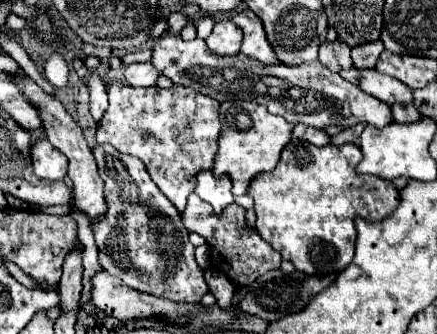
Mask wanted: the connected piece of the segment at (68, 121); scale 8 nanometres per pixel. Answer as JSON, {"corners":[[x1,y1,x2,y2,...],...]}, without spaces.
{"corners":[[18,71,16,73,16,85,26,93,26,97,36,105,40,107,40,117,42,117,42,123,44,123,44,129,46,129,46,135,48,135,48,141,58,149,62,151,68,161,70,161,70,169,68,169,68,177,72,179,74,183,74,207,80,209,82,213,88,215,88,219,92,223,100,223,104,217,106,217,106,211,108,211,108,203,104,199,104,181,102,177,98,175,98,167,96,167,96,159,82,135,82,129,76,125,76,121,70,117,70,113,62,107,62,103,50,95,46,95,30,77,26,77,24,71]]}

